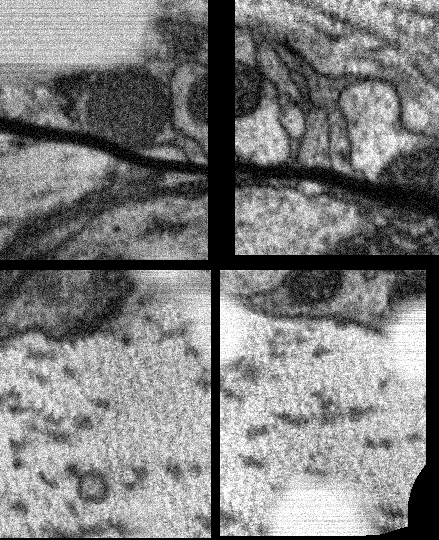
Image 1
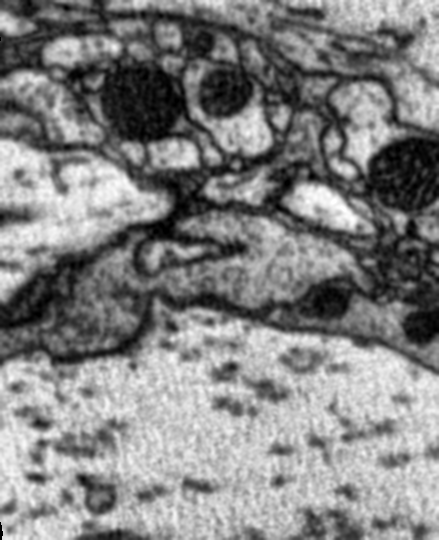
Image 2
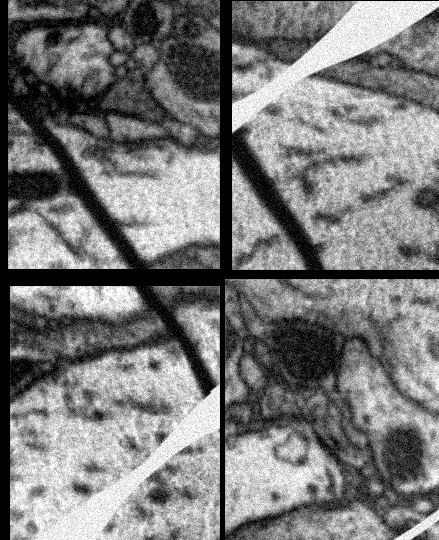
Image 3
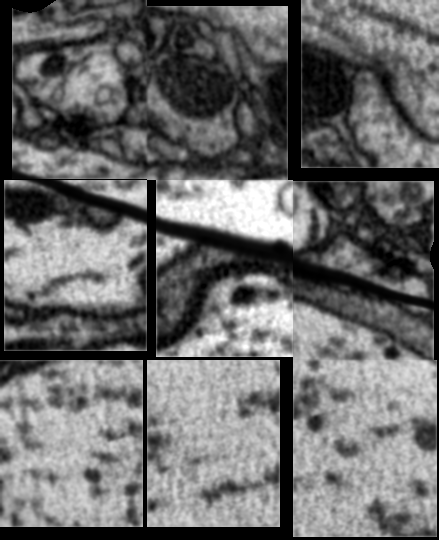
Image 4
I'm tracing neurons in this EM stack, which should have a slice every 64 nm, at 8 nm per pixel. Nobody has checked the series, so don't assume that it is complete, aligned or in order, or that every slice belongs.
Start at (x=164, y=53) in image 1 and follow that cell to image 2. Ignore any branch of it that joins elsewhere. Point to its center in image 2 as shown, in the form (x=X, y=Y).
(x=169, y=37)

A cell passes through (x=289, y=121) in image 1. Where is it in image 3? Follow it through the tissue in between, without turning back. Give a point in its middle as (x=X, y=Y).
(x=253, y=372)

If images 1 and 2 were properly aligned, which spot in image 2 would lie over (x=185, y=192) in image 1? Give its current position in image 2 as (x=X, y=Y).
(x=194, y=219)

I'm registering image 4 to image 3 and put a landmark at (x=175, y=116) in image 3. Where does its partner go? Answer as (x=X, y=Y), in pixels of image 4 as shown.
(x=172, y=139)

